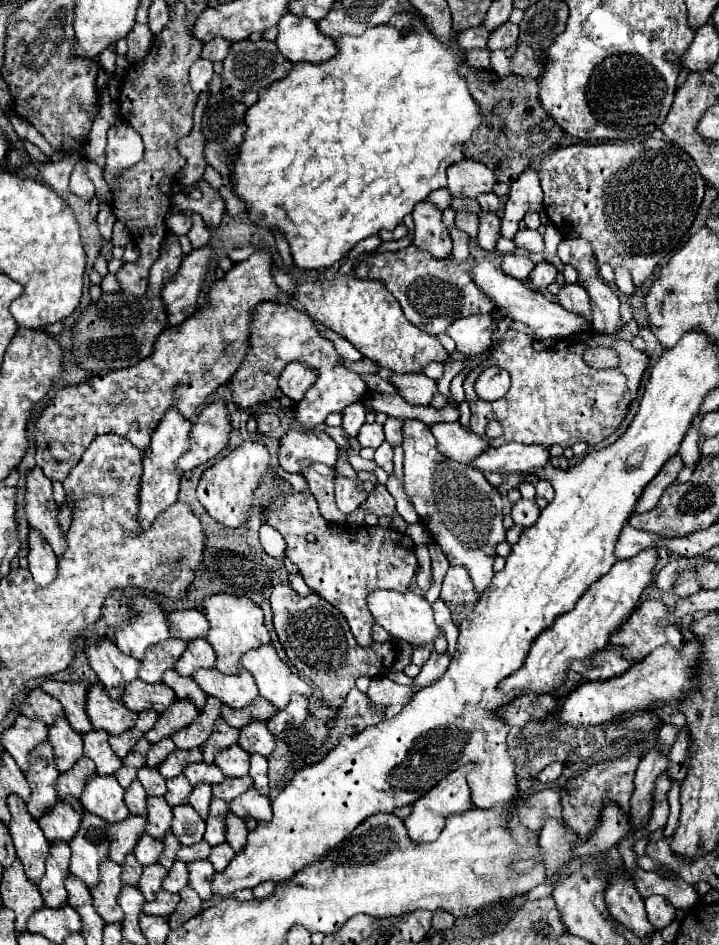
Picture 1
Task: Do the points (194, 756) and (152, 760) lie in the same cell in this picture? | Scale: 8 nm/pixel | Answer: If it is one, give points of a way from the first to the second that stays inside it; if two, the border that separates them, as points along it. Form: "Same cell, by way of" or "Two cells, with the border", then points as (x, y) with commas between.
Two cells, with the border (158, 769), (159, 765), (161, 765), (161, 763), (164, 763), (165, 759), (167, 759), (167, 757), (171, 755), (171, 753), (174, 753), (178, 748)

